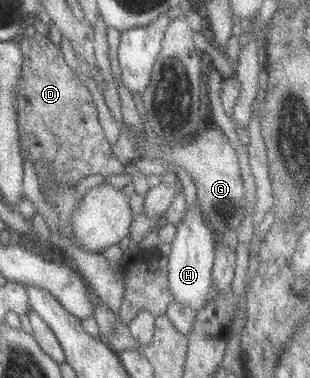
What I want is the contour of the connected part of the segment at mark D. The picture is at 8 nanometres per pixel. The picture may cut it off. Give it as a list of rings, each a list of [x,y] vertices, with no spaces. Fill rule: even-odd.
[[[36,32],[28,37],[23,34],[17,44],[22,54],[21,74],[17,82],[18,143],[23,161],[29,161],[35,169],[40,188],[48,188],[46,176],[62,184],[74,184],[91,175],[107,177],[123,174],[125,164],[112,154],[104,137],[96,118],[96,108],[93,108],[91,91],[83,86],[77,75],[67,66],[58,45]]]

